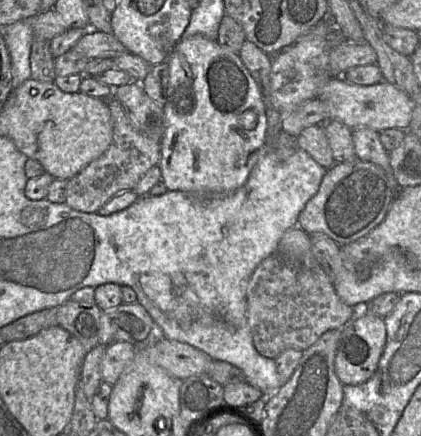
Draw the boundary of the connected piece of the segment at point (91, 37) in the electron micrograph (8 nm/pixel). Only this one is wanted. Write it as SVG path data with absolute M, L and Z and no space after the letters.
M87 31L72 48L86 56L94 58L116 58L130 53L111 32Z

